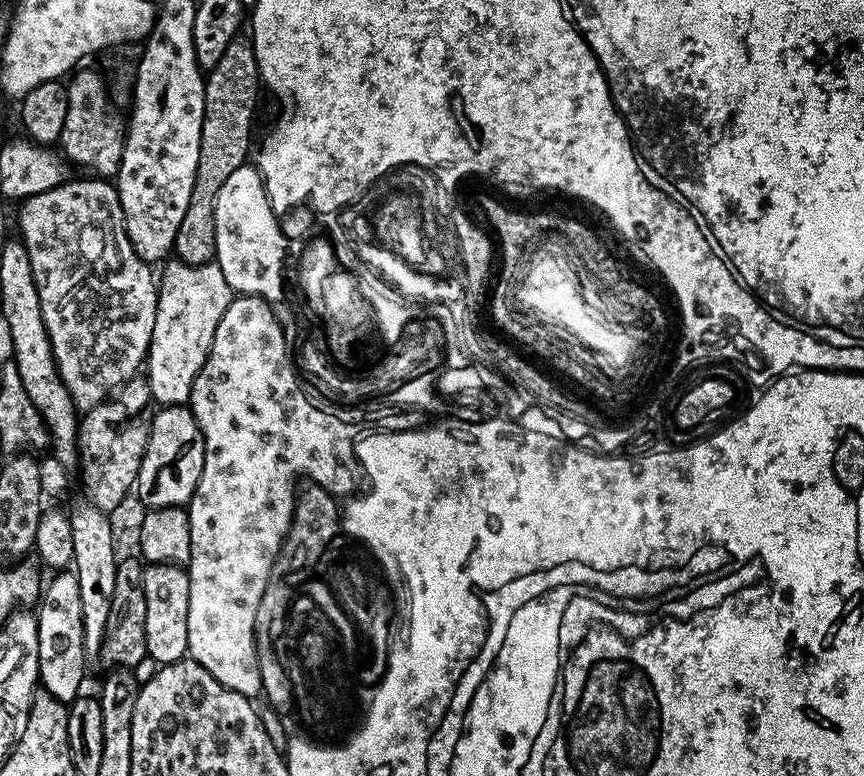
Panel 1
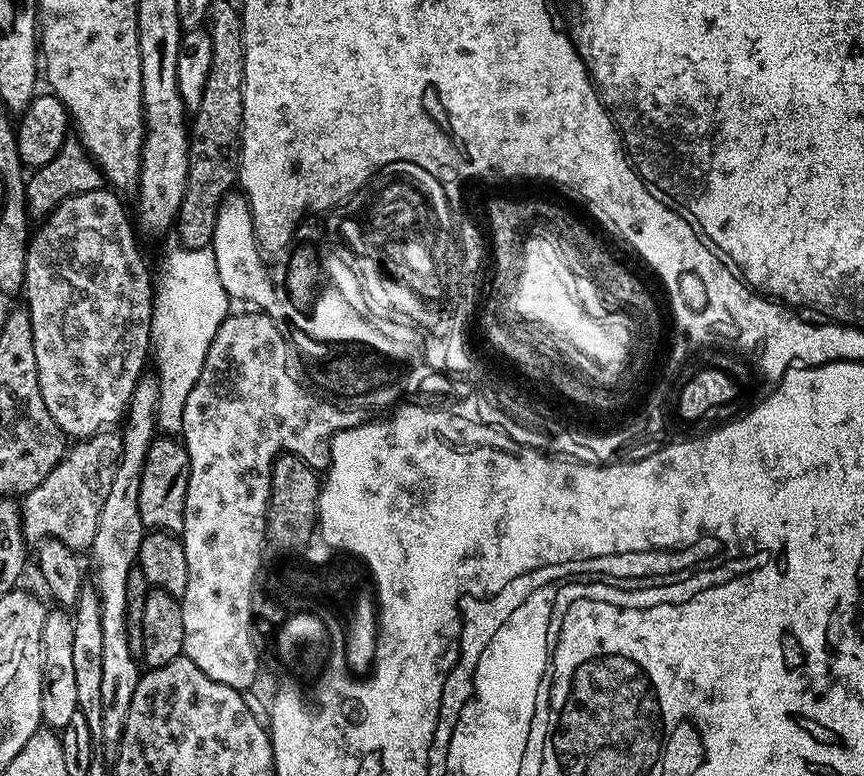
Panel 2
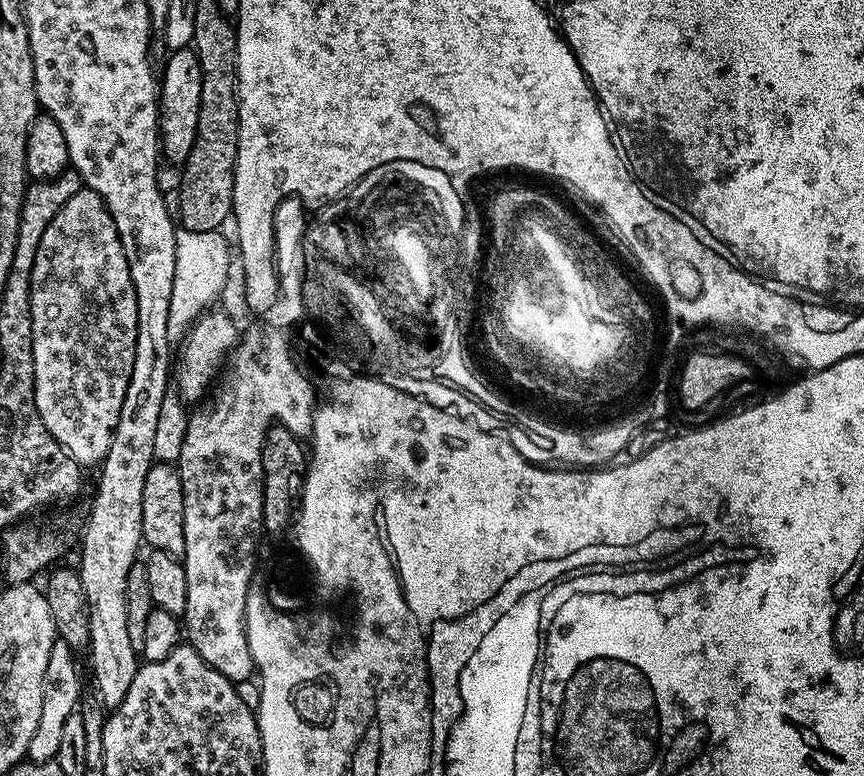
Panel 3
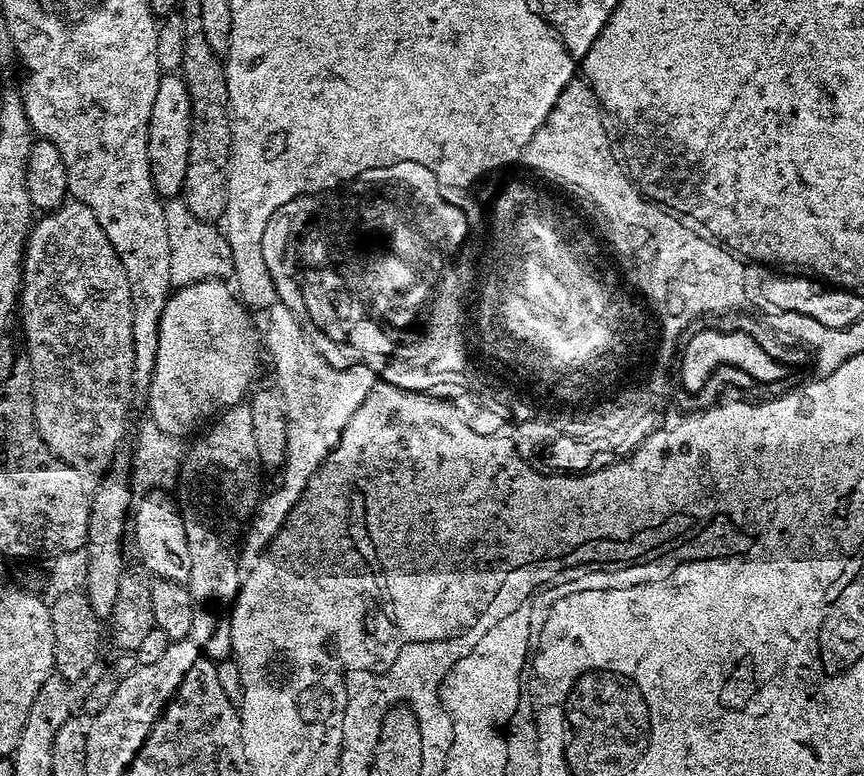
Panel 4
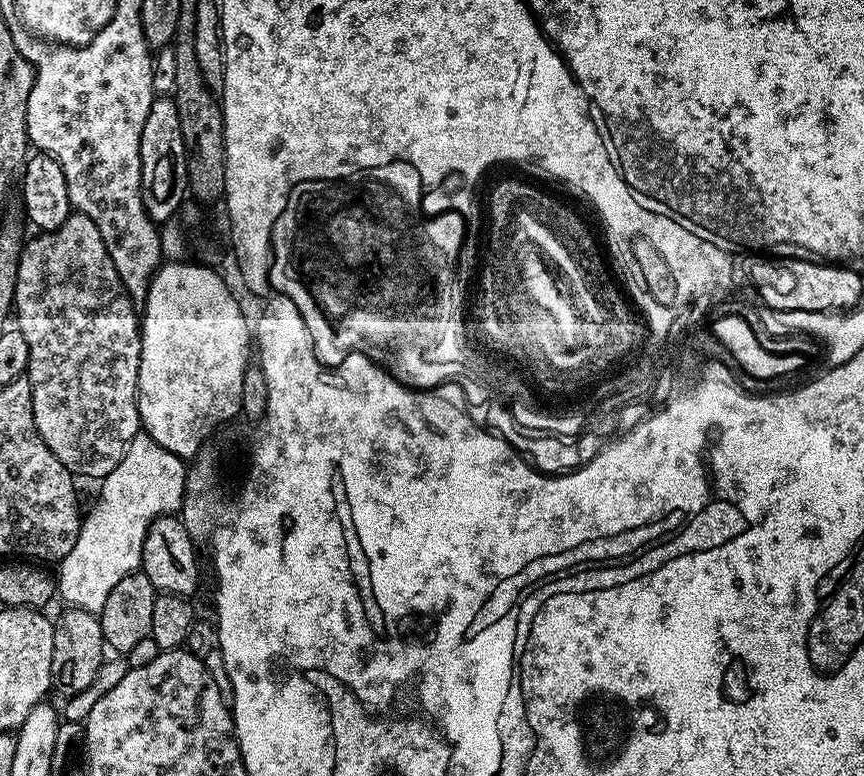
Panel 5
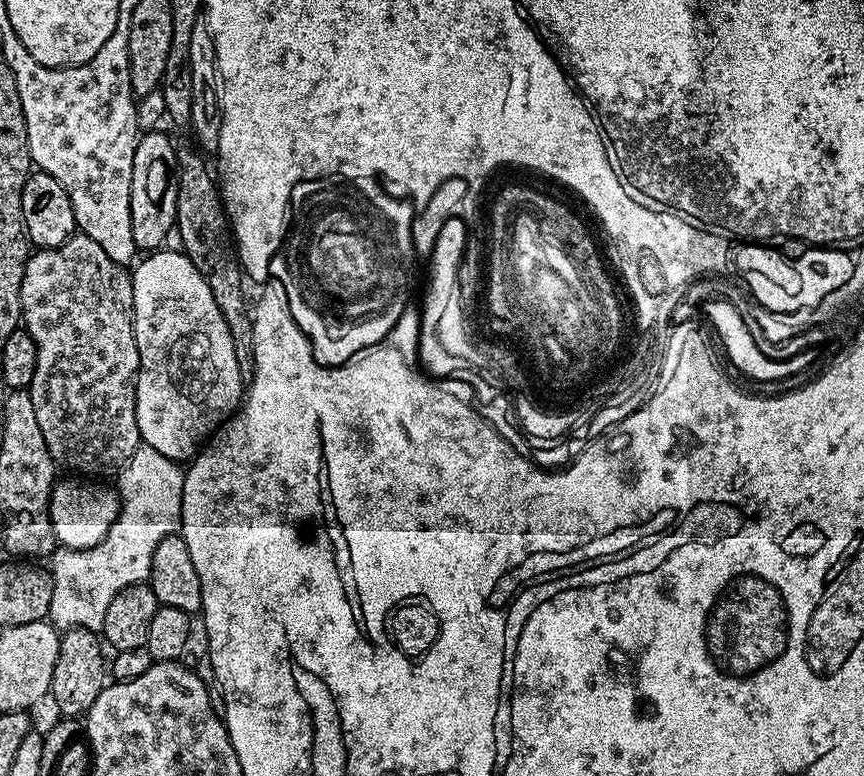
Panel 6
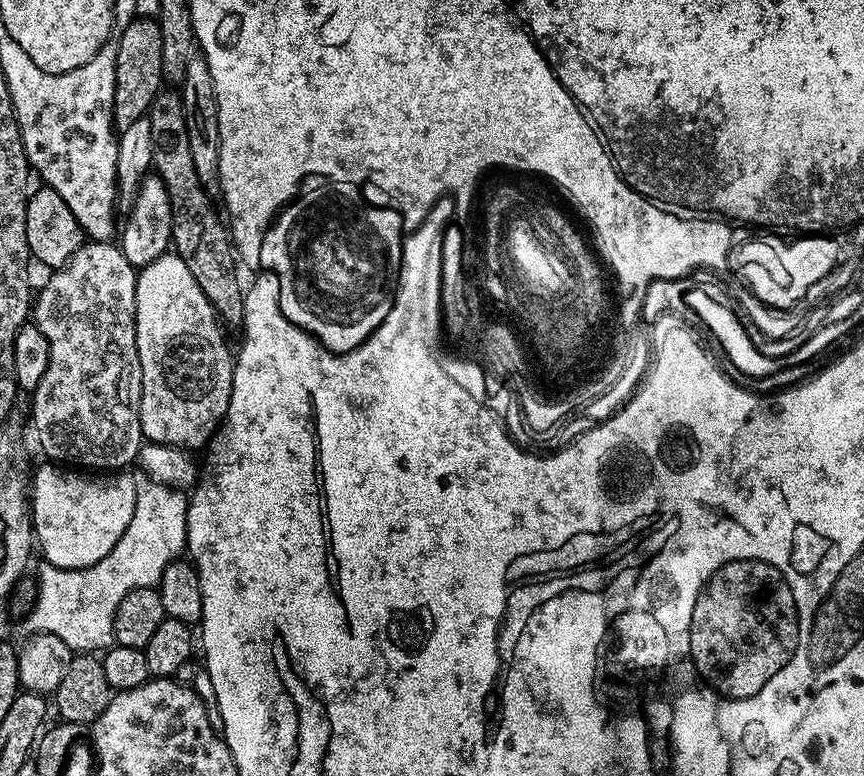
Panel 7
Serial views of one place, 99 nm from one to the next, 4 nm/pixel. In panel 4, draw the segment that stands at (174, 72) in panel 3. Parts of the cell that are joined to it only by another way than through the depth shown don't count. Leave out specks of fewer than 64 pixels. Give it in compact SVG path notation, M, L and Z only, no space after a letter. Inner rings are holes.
M180 74L161 75L158 94L154 94L154 110L148 123L148 157L154 190L161 198L176 198L183 193L186 166L190 158L192 103L188 84Z

